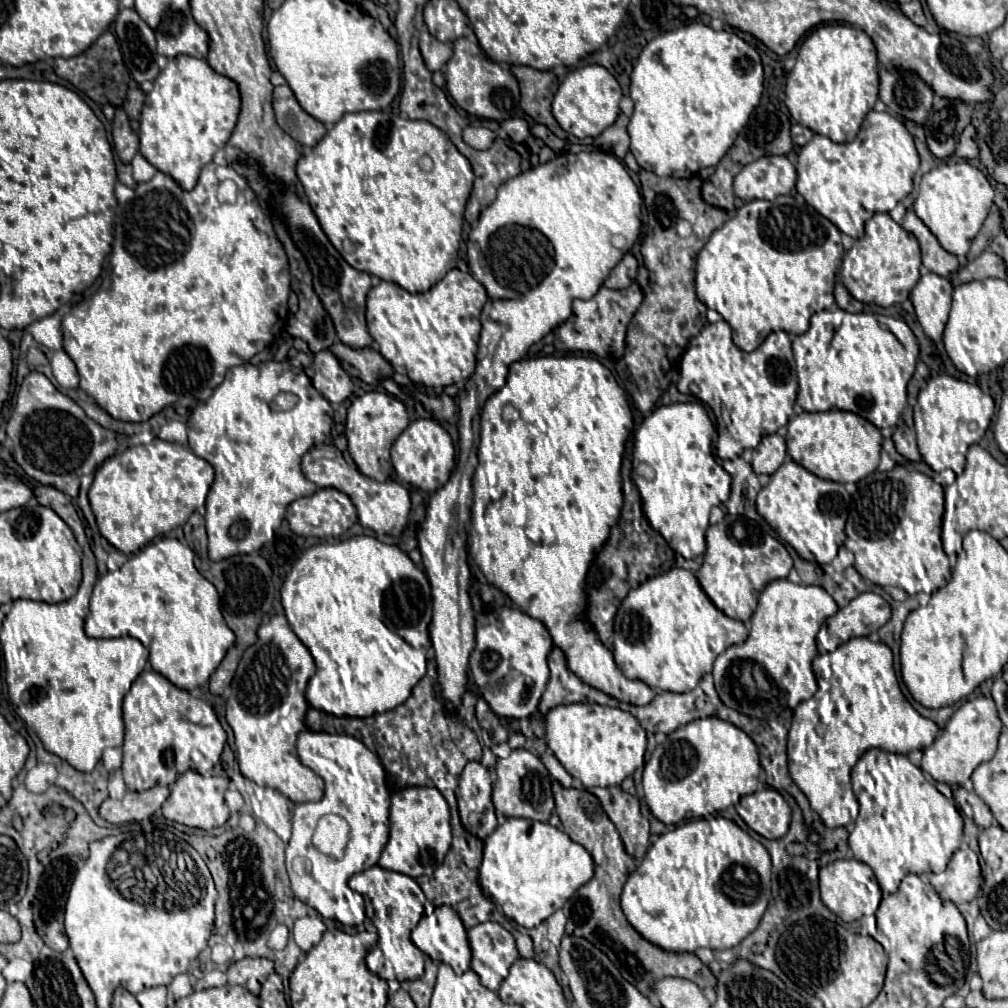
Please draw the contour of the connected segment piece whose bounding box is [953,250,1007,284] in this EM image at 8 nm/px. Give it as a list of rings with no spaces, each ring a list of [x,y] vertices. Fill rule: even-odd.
[[[985,250],[979,258],[969,262],[967,266],[963,266],[953,276],[953,284],[963,284],[963,282],[971,282],[971,280],[983,280],[983,278],[1005,278],[1005,276],[1007,276],[1007,272],[1005,272],[1003,258],[999,258],[991,250]]]

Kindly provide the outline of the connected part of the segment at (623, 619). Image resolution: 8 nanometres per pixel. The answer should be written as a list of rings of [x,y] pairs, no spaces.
[[[671,568],[627,594],[615,616],[613,654],[627,678],[637,678],[665,692],[689,692],[703,674],[711,672],[713,660],[725,648],[741,644],[747,634],[741,620],[725,616],[709,600],[693,572]]]

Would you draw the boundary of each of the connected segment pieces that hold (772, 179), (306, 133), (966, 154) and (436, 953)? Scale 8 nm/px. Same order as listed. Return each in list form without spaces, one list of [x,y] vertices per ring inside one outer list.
[[[767,156],[759,158],[735,176],[735,194],[749,202],[755,198],[775,200],[781,194],[789,194],[795,188],[797,172],[787,156]]]
[[[287,84],[275,88],[273,108],[277,114],[277,124],[301,146],[315,146],[319,138],[323,138],[325,126],[299,106]]]
[[[971,124],[963,130],[955,154],[961,156],[961,158],[965,158],[965,160],[979,158],[979,146],[977,146],[977,142],[975,142],[975,128],[973,128]]]
[[[439,906],[433,914],[423,916],[411,932],[413,944],[433,960],[449,964],[455,974],[463,974],[471,964],[467,928],[451,906]]]

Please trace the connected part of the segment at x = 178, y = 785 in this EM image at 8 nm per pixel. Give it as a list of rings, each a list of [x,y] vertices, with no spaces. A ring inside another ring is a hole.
[[[189,770],[187,774],[181,774],[177,778],[177,782],[171,786],[171,796],[167,798],[167,802],[163,804],[163,816],[167,820],[185,824],[185,826],[195,826],[201,830],[213,830],[217,826],[223,826],[231,812],[223,800],[223,794],[227,790],[227,780],[223,776],[201,776],[193,770]]]

